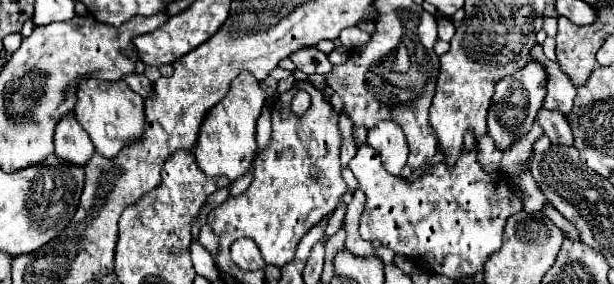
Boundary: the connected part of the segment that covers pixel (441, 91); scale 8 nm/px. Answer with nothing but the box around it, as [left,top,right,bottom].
[429,20,537,168]

